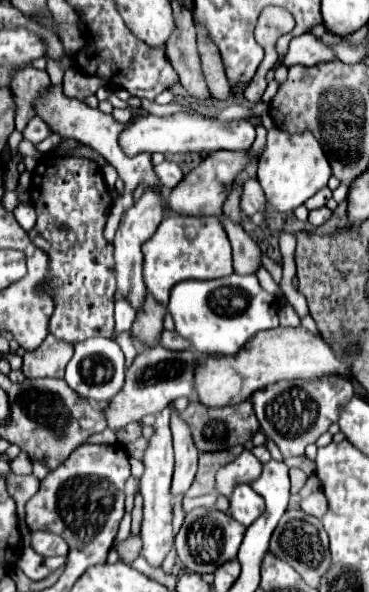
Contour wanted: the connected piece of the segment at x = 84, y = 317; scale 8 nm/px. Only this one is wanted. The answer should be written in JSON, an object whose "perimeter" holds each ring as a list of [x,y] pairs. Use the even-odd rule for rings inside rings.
{"perimeter":[[[44,155],[38,159],[36,169],[32,171],[32,183],[28,187],[30,203],[38,213],[38,221],[34,229],[28,233],[40,249],[48,251],[50,255],[50,293],[54,295],[56,309],[50,317],[48,331],[66,343],[80,343],[88,337],[110,337],[114,331],[114,261],[112,261],[112,243],[108,243],[102,235],[104,225],[108,221],[112,209],[112,193],[104,183],[100,167],[90,159],[74,159],[74,157],[58,157],[58,155]]]}

